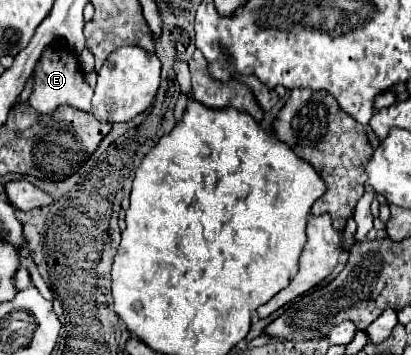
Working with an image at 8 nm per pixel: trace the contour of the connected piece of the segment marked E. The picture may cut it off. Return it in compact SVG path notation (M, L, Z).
M54 45L46 47L42 53L38 65L36 65L36 81L34 81L34 91L28 99L28 103L42 115L52 113L60 105L70 105L80 111L90 111L90 99L92 99L92 89L84 81L82 67L78 65L76 55L70 49L54 49Z

